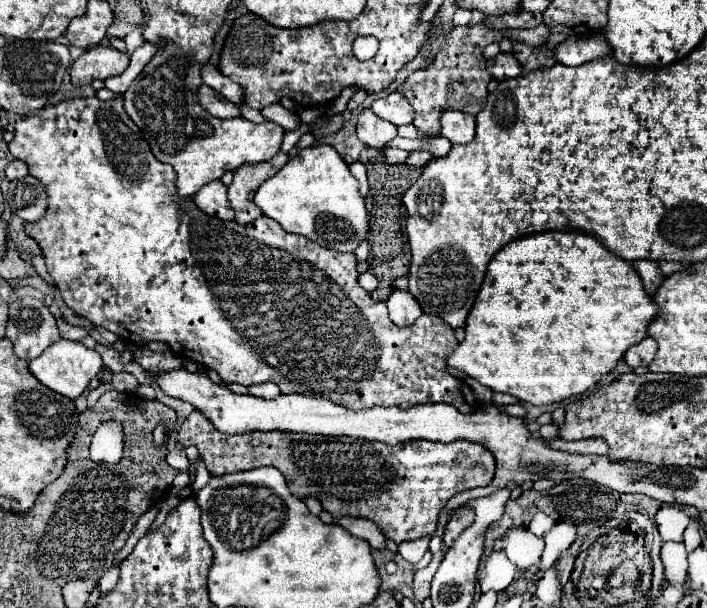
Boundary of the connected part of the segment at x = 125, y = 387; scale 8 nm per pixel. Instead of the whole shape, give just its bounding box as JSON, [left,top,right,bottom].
[112,372,139,392]

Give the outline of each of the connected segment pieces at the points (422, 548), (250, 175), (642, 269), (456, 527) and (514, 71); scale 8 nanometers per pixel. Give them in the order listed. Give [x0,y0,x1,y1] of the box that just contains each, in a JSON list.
[[398,536,432,564],[228,151,290,224],[634,260,666,296],[444,506,474,546],[488,54,522,80]]

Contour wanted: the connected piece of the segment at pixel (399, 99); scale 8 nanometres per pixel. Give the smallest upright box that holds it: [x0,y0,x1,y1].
[372,92,414,126]

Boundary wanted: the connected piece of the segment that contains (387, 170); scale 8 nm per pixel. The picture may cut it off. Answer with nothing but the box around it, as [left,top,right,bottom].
[368,162,422,300]

